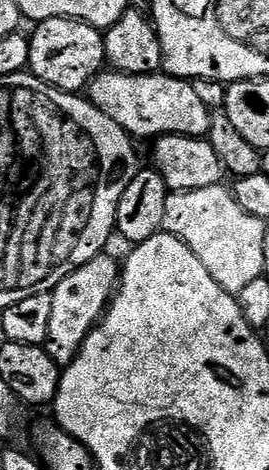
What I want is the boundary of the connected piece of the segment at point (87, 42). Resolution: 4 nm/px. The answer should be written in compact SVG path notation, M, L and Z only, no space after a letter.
M48 19L36 24L32 29L34 31L31 31L29 40L28 70L39 81L43 81L60 91L81 93L88 88L89 82L106 66L105 36L90 23L80 23L78 19Z

